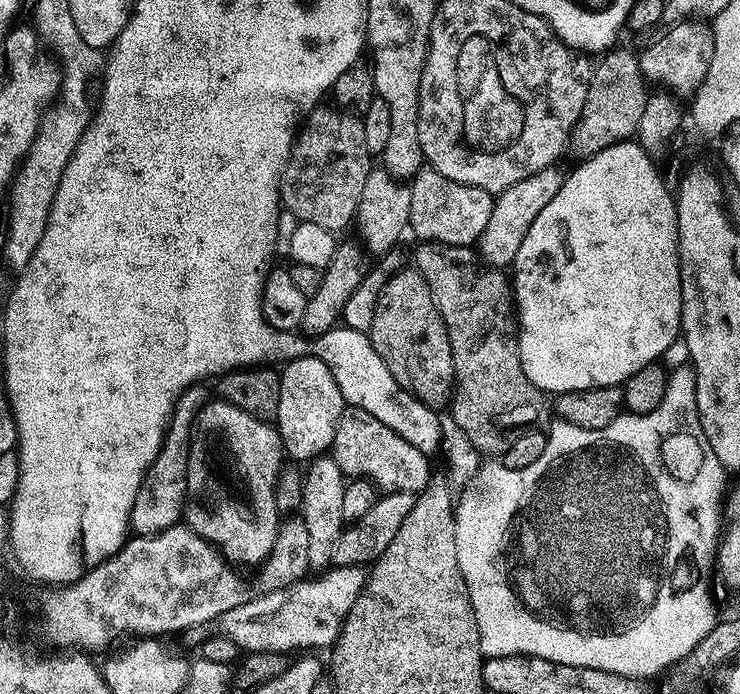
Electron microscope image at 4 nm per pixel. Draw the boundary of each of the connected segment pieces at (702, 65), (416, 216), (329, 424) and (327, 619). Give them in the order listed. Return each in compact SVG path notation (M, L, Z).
M685 20L667 30L669 32L662 33L644 53L639 53L640 74L649 85L661 84L664 87L661 89L677 98L691 98L710 70L714 58L714 34L707 23L696 20Z
M423 167L410 180L410 232L420 242L449 244L463 248L475 245L490 222L493 193L478 186L466 186L438 174L438 170Z
M306 356L290 361L279 369L279 373L278 414L274 427L279 432L280 441L289 457L311 462L331 449L346 403L339 392L334 374L326 362L318 357Z
M334 566L315 578L318 579L306 578L290 586L249 597L243 604L234 606L219 616L216 621L217 631L231 638L231 641L245 653L288 654L296 648L310 650L331 647L340 635L345 617L363 592L366 574L358 566Z

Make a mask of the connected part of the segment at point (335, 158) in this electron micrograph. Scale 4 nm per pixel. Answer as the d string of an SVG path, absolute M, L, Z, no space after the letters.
M317 106L307 113L299 129L292 155L284 167L280 199L299 221L315 222L340 234L355 221L362 186L366 186L366 178L372 172L374 156L366 150L364 122L355 111L340 106L324 107Z

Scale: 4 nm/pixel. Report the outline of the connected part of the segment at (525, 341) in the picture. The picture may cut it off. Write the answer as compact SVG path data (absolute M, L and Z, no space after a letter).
M625 142L615 144L606 150L602 150L598 154L581 159L580 164L572 173L564 176L562 186L558 190L558 194L554 194L554 198L550 198L550 202L546 202L542 214L538 214L538 218L534 218L534 226L530 226L526 238L522 238L522 247L516 255L516 263L514 271L516 271L516 280L514 276L514 308L518 313L518 343L520 346L520 361L522 362L522 370L526 374L526 378L530 378L530 382L534 382L534 386L538 386L540 391L545 394L559 394L562 392L581 392L587 388L601 388L602 386L610 386L611 384L620 386L624 381L629 380L634 374L638 374L638 370L642 370L642 366L657 363L661 358L660 355L671 346L677 343L678 337L681 335L680 315L682 314L682 286L680 285L680 255L678 254L678 226L676 225L676 197L673 189L668 189L666 181L660 177L660 172L656 169L657 161L649 156L639 143Z

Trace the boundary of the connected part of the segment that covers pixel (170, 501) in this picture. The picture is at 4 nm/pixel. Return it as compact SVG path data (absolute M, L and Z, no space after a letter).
M193 386L188 389L180 398L179 407L185 408L186 411L192 412L192 415L183 410L177 411L172 417L169 425L164 445L160 448L160 453L156 456L156 461L148 468L148 475L144 480L144 487L139 495L136 496L136 505L132 508L131 531L138 536L157 536L158 533L164 532L168 528L173 528L176 524L181 523L182 517L186 512L186 497L188 495L188 453L192 443L194 433L194 416L209 403L210 397L204 386Z

